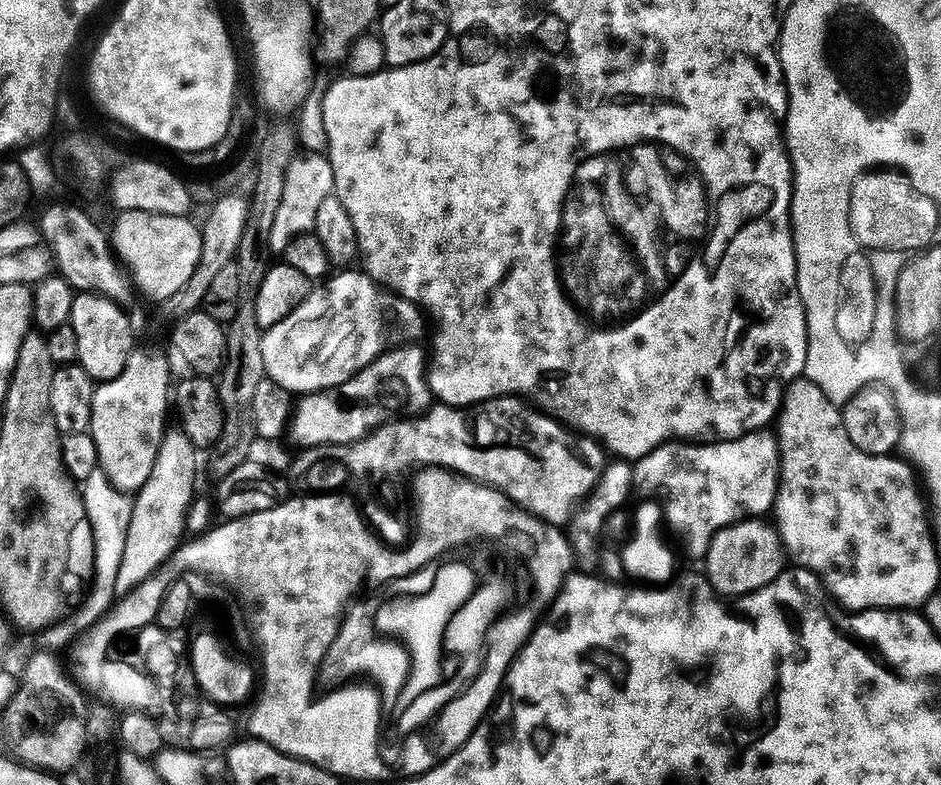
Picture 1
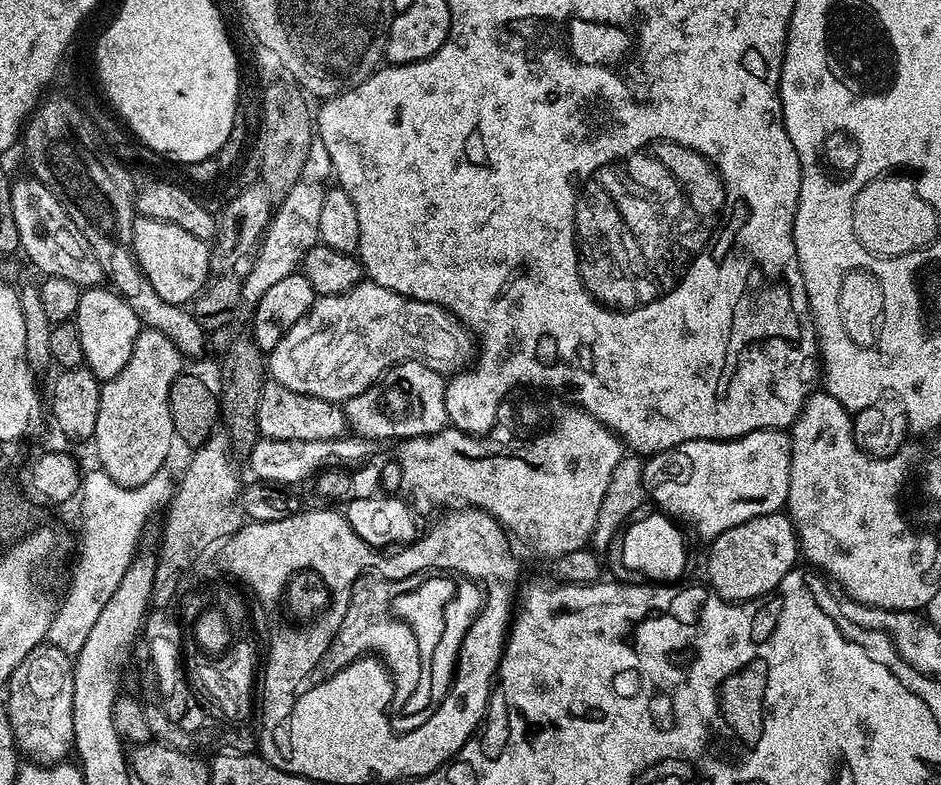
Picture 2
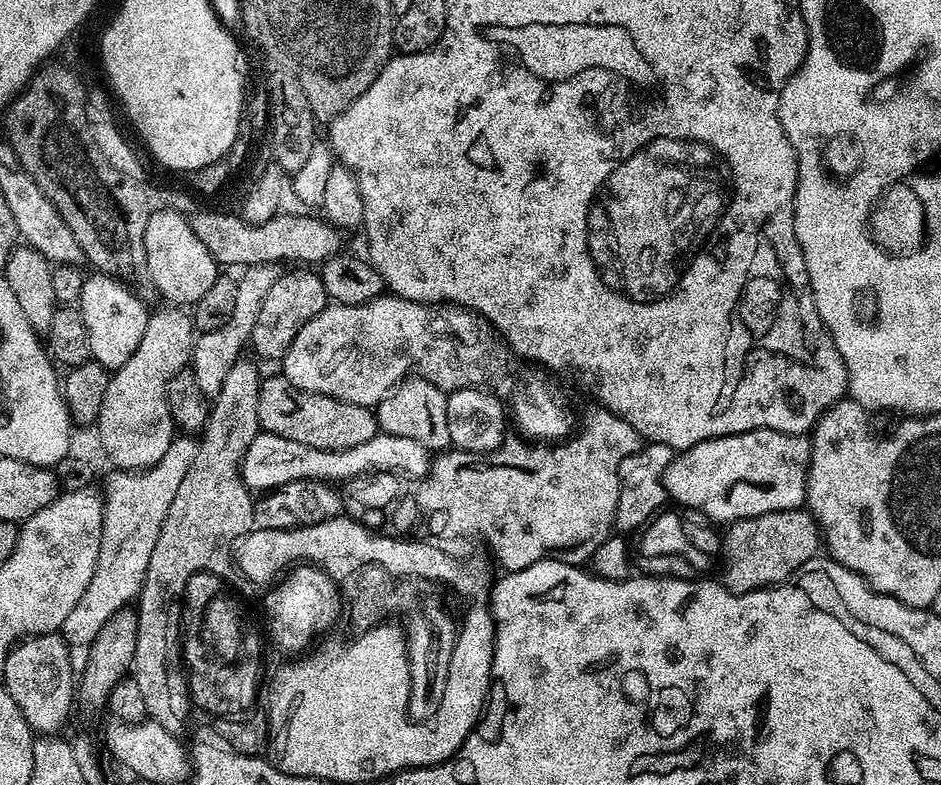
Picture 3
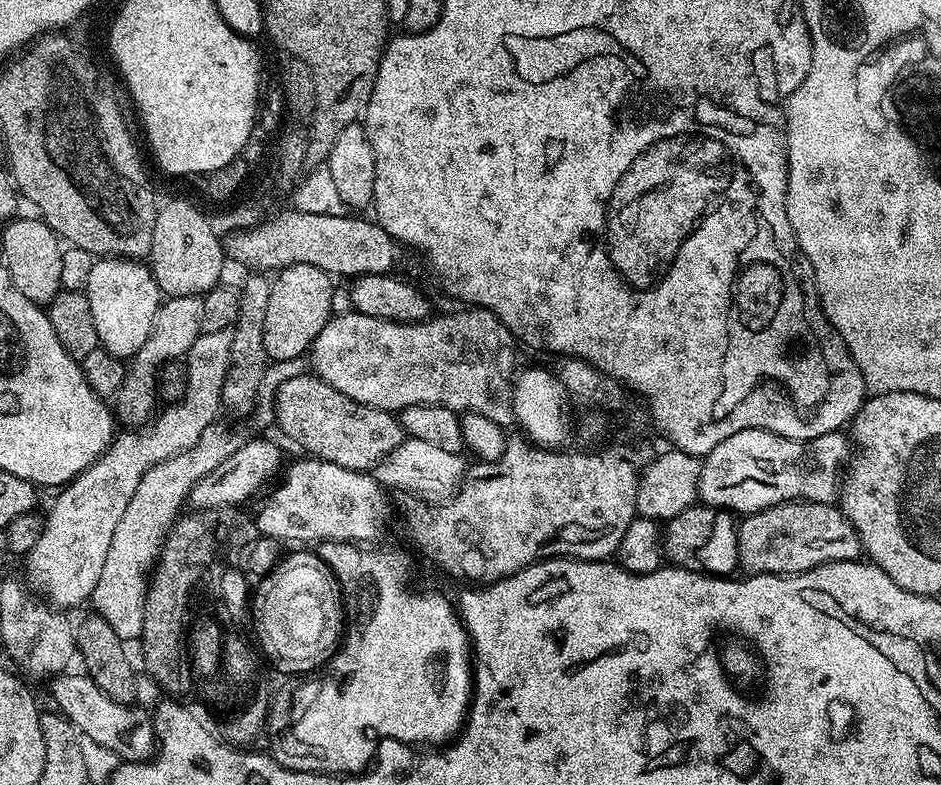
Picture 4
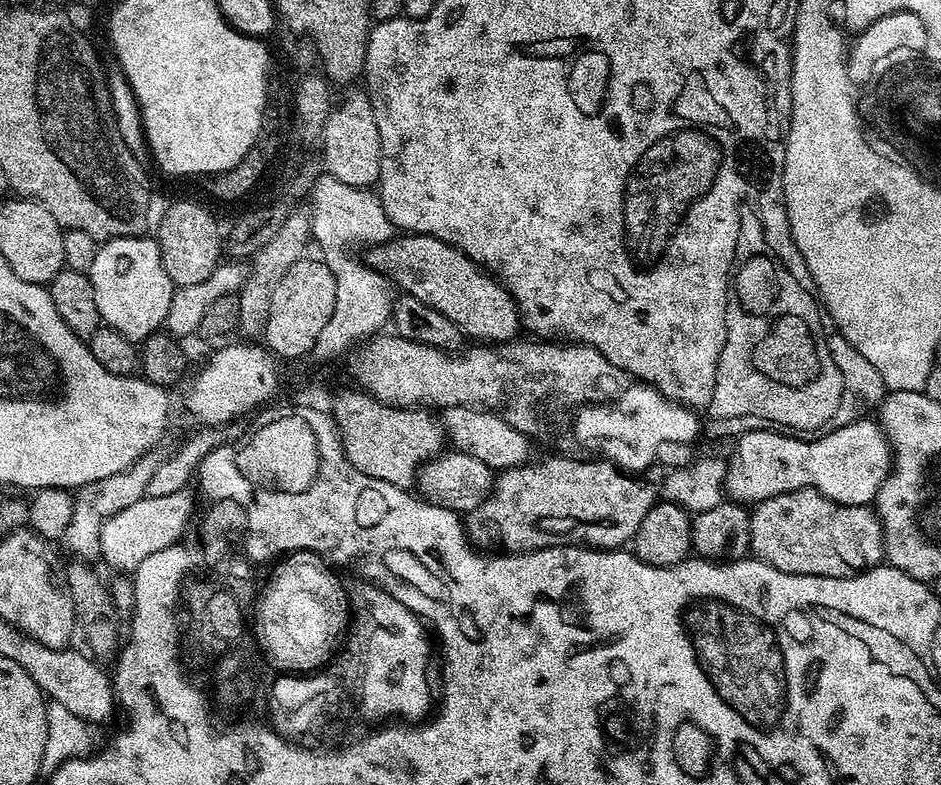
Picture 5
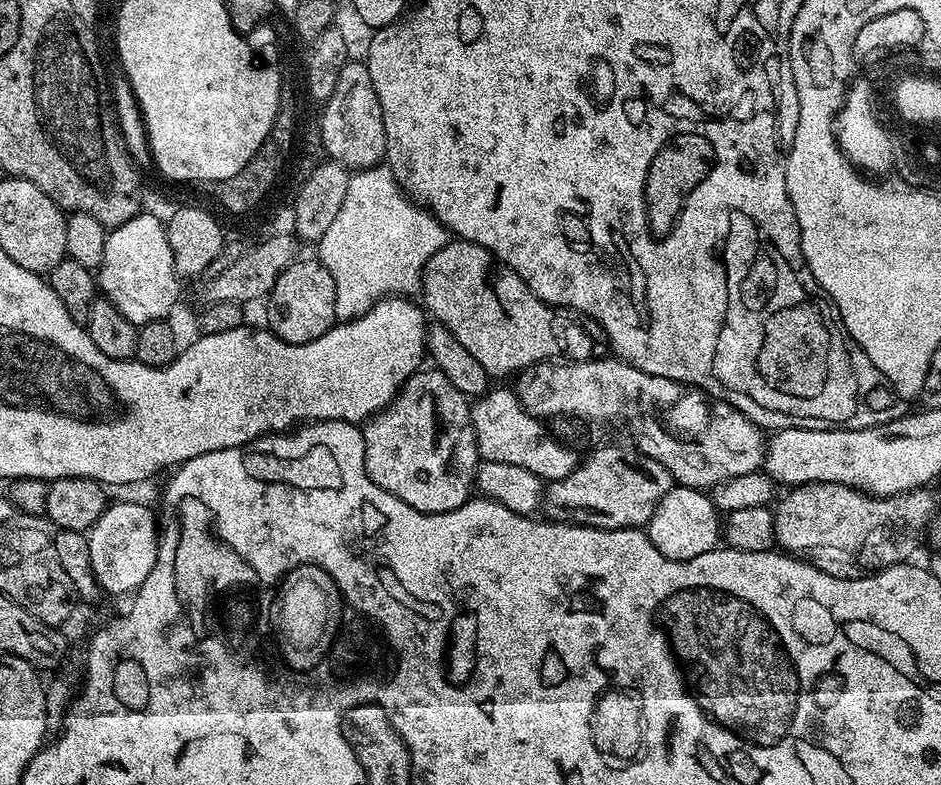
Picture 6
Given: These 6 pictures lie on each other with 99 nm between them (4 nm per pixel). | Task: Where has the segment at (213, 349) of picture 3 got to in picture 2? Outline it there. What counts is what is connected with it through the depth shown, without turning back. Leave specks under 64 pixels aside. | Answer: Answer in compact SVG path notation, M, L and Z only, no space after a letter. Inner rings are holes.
M299 182L293 185L275 205L274 215L268 221L267 229L255 253L252 269L242 276L242 301L254 306L270 290L270 286L286 278L301 267L304 255L320 243L318 218L322 214L322 198L325 189L319 183Z

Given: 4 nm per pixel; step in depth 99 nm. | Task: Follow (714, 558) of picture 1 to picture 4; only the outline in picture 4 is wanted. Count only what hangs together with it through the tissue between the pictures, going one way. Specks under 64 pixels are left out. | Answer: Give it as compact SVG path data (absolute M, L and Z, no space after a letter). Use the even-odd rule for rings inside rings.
M787 500L757 512L747 513L739 521L738 534L739 567L753 576L795 576L798 572L808 572L830 562L860 560L862 549L860 538L852 524L844 517L839 507L832 504L819 504L809 500Z

